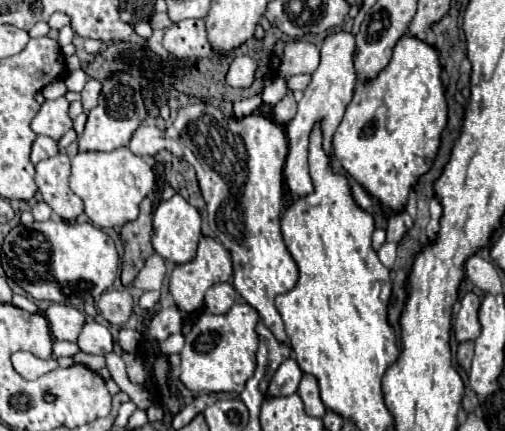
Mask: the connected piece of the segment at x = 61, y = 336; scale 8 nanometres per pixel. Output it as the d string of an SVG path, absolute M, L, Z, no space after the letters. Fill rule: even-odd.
M51 304L45 312L45 318L49 320L51 334L57 340L67 342L75 342L85 324L85 314L69 304Z

